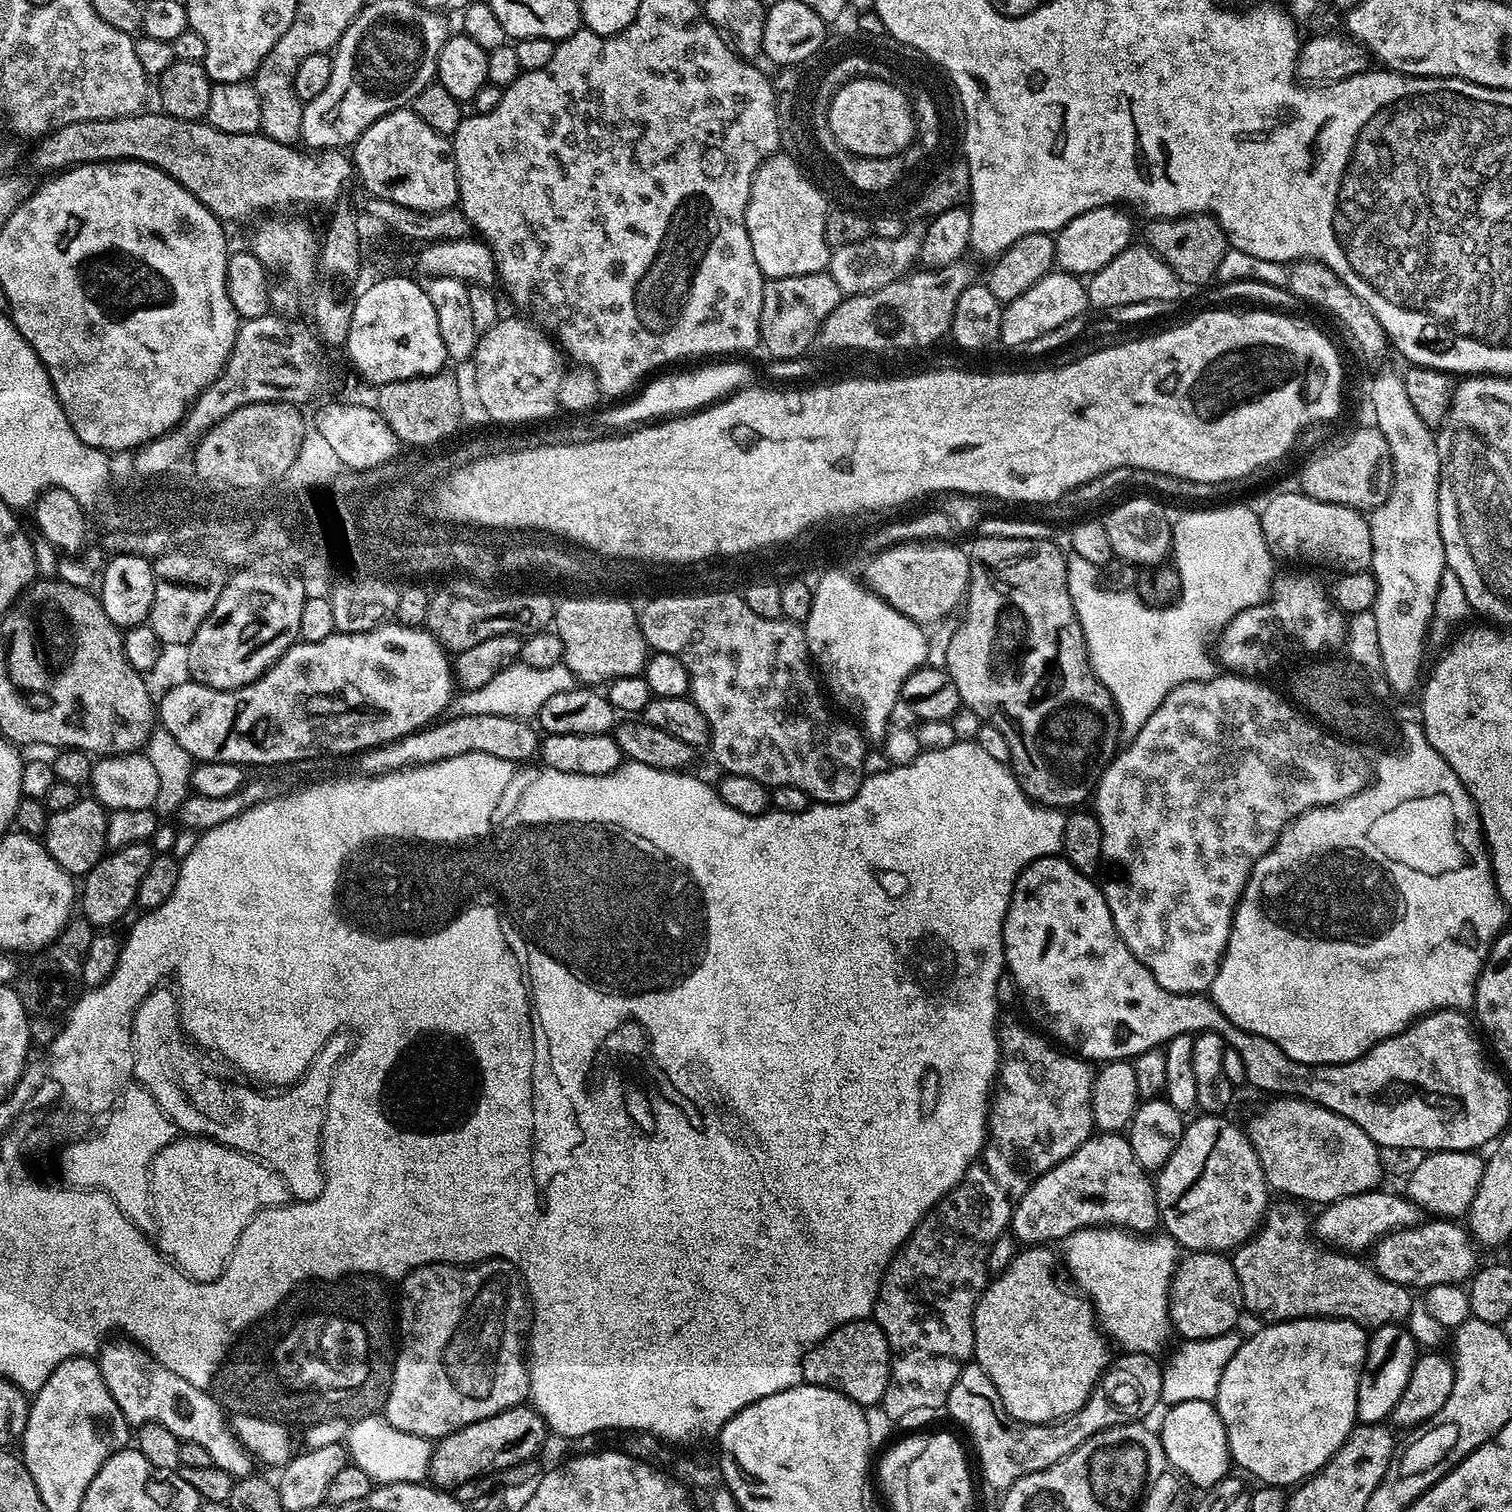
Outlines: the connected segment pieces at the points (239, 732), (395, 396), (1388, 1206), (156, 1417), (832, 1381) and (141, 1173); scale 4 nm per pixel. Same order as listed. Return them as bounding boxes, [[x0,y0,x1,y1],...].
[[156,622,454,766],[374,370,464,446],[1314,1190,1421,1254],[100,1339,254,1478],[802,1318,892,1405],[68,1087,178,1233]]

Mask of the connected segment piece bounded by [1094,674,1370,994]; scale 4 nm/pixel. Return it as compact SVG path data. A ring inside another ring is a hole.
M1217 674L1210 680L1191 680L1166 694L1162 706L1146 718L1142 730L1131 737L1128 748L1121 747L1104 769L1100 783L1096 785L1094 815L1102 826L1102 891L1106 906L1114 918L1118 934L1130 946L1130 950L1154 974L1158 986L1171 992L1204 994L1209 991L1224 961L1224 951L1230 938L1232 919L1240 905L1240 896L1252 877L1252 867L1271 852L1278 843L1280 833L1297 817L1312 809L1328 809L1344 803L1352 796L1365 791L1370 784L1370 760L1359 747L1345 742L1341 737L1313 722L1295 703L1283 700L1272 688L1259 684L1259 679L1243 674ZM1286 772L1302 772L1312 780L1284 778Z

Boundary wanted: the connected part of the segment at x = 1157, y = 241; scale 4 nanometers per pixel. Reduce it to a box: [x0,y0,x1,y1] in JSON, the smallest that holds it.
[1143,213,1230,285]

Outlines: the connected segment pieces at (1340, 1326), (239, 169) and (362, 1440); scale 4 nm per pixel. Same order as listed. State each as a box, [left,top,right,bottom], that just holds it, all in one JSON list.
[[1214,1318,1369,1486],[32,111,354,222],[346,1415,430,1485]]

